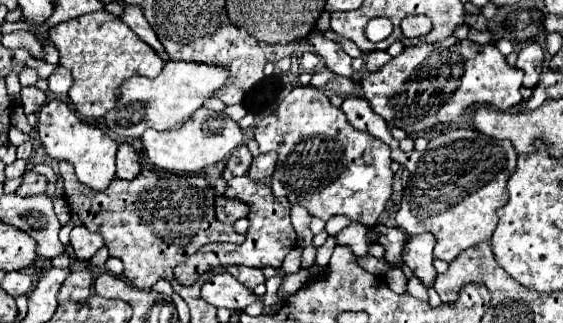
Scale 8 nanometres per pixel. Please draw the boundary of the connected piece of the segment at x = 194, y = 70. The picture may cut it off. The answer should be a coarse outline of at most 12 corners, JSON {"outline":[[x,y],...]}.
{"outline":[[167,62],[117,90],[105,126],[169,130],[227,80],[227,68]]}

